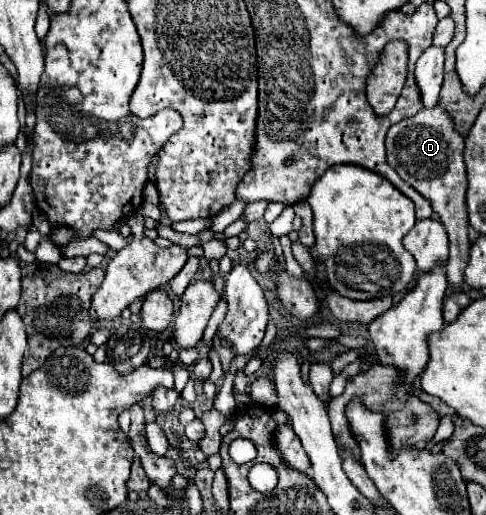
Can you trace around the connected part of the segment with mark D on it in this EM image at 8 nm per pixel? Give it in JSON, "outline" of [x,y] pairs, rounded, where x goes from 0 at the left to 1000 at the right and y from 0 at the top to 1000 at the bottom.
{"outline":[[[897,202],[893,210],[864,214],[852,229],[823,233],[798,252],[794,264],[798,315],[831,353],[856,365],[872,384],[889,392],[893,412],[905,416],[905,431],[926,462],[922,497],[922,551],[930,563],[947,563],[955,551],[955,520],[963,513],[967,466],[963,466],[963,416],[959,416],[959,322],[955,322],[955,268],[938,256],[922,217]]]}

